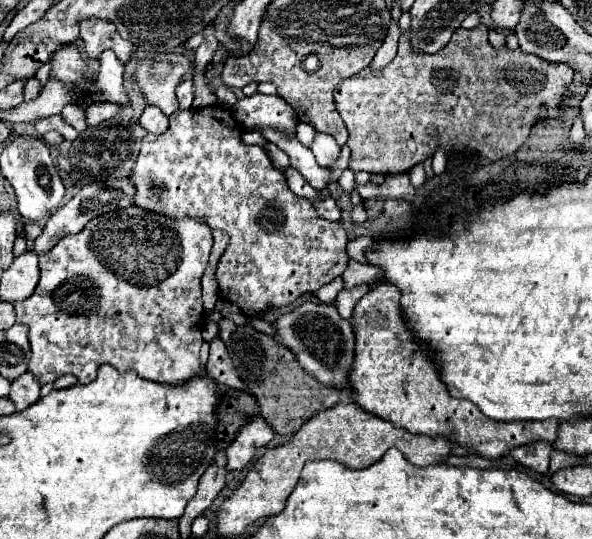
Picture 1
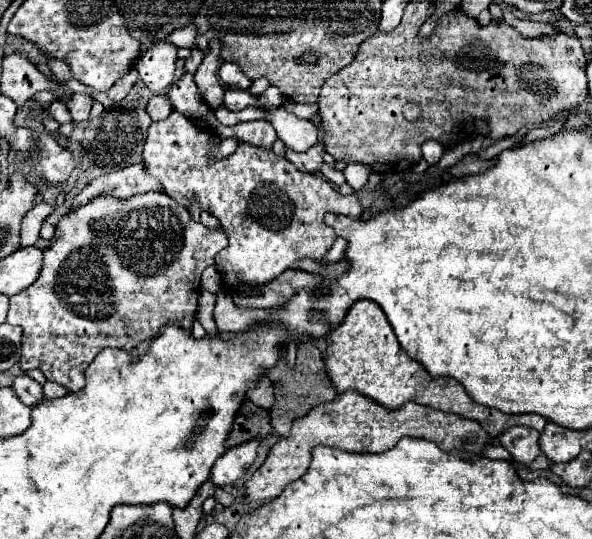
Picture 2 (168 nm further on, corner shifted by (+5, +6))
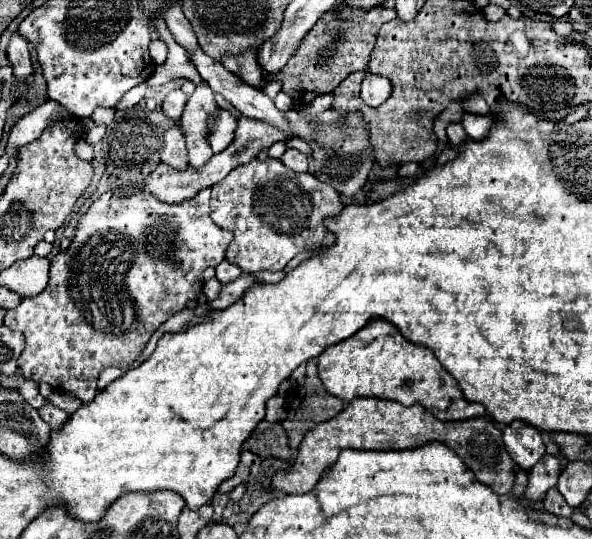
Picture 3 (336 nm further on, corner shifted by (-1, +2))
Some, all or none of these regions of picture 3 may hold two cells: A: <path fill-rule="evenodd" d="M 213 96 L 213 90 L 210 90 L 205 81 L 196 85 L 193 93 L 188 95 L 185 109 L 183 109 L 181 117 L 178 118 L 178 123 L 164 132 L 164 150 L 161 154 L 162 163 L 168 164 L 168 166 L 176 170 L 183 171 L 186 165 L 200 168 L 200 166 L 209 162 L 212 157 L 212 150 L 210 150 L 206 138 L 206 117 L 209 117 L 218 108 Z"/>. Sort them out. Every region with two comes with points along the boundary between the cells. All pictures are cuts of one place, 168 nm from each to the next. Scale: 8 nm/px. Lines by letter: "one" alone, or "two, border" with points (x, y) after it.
A: two, border (177, 123), (184, 138), (188, 164)

